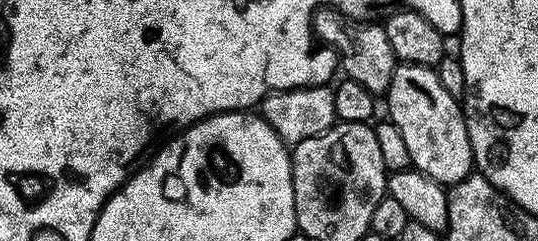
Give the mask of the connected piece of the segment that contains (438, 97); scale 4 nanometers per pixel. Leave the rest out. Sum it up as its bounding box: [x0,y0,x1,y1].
[384,63,475,186]

